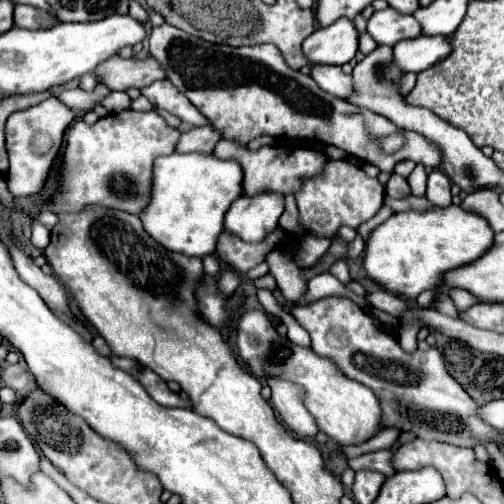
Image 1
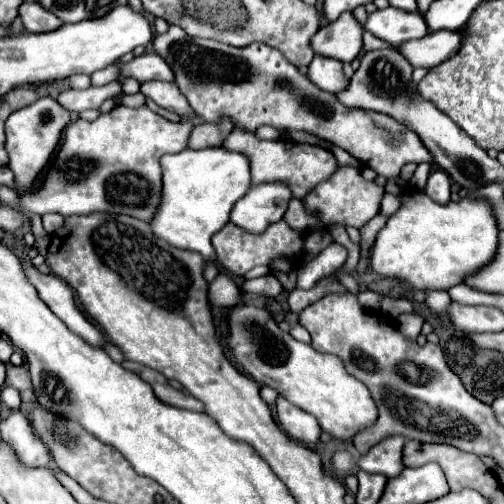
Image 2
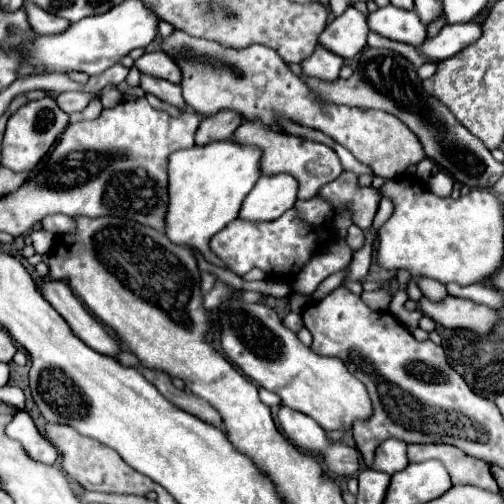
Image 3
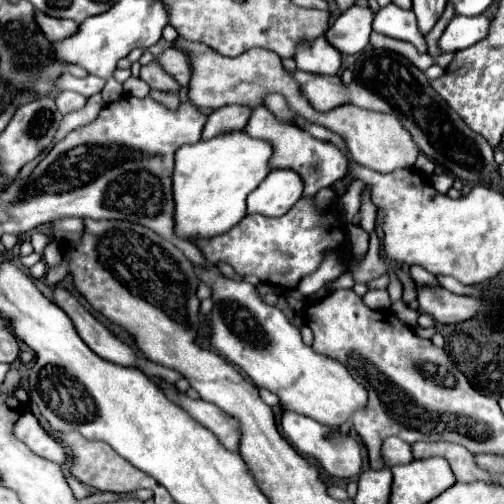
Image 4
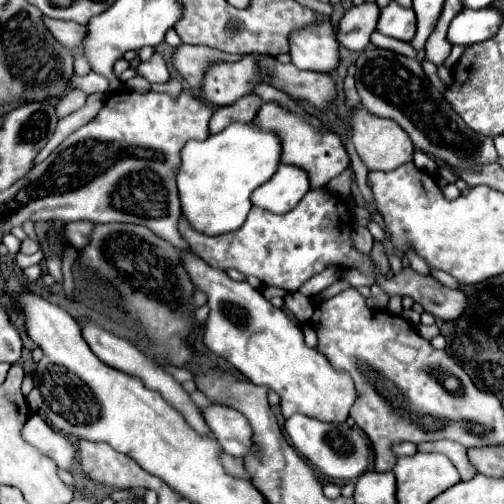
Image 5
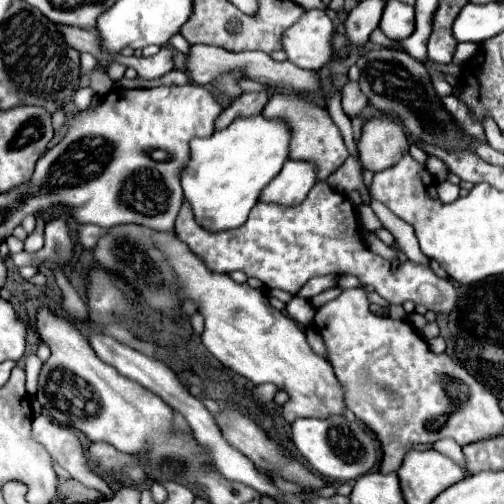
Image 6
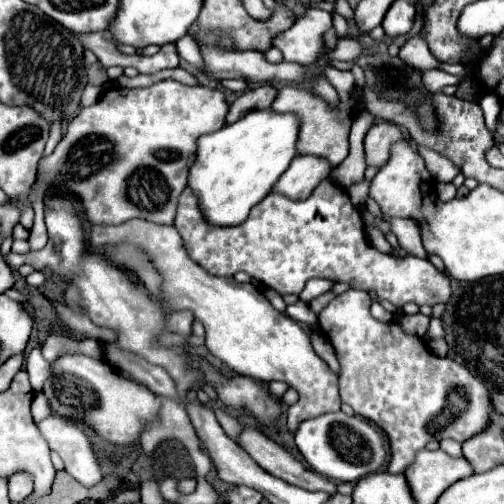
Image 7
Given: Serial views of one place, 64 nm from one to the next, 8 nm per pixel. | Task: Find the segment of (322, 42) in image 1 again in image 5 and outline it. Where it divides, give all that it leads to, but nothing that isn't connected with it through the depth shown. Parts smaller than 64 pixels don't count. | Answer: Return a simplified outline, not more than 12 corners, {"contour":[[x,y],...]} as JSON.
{"contour":[[364,2],[340,20],[336,40],[364,50],[376,30],[380,8]]}

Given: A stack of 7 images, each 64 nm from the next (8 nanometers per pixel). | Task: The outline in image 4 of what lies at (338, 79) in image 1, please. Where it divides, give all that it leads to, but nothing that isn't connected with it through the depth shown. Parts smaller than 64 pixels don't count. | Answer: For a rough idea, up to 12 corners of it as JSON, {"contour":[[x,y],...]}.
{"contour":[[324,36],[296,52],[298,70],[334,76],[340,52]]}

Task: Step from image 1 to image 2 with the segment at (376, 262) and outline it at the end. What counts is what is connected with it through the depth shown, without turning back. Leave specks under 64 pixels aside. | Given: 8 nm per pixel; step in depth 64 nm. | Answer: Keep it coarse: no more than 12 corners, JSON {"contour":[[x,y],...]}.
{"contour":[[402,194],[370,268],[448,290],[496,254],[488,202]]}

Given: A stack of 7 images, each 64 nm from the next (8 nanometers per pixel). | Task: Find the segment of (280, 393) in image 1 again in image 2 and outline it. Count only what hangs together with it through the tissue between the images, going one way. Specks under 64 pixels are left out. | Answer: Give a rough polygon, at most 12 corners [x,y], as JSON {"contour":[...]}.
{"contour":[[276,398],[282,430],[306,444],[318,442],[316,418],[288,402]]}

